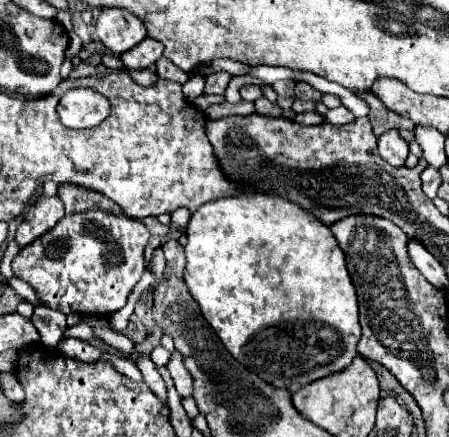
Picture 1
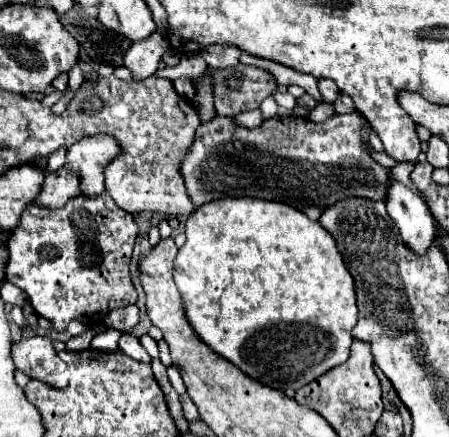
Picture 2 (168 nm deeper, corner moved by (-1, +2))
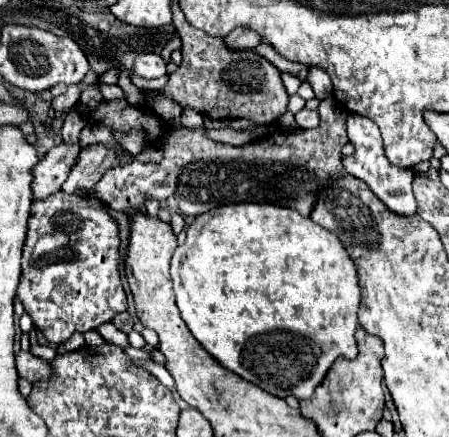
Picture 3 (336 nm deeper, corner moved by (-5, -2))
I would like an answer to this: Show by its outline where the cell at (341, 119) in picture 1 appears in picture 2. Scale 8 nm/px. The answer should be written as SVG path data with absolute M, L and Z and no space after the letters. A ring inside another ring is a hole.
M323 103L323 105L315 105L315 107L309 111L307 117L309 117L311 121L323 121L325 117L331 117L333 113L335 113L333 105L325 105L325 103Z

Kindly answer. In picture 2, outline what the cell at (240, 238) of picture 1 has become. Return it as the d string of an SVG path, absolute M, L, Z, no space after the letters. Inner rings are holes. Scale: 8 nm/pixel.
M219 199L219 201L211 201L211 203L201 205L199 209L195 209L189 215L189 219L185 223L185 235L187 235L187 241L179 249L179 253L175 257L175 265L173 265L175 285L181 293L181 303L183 303L183 311L185 311L189 325L193 327L197 337L201 341L205 341L205 345L209 345L217 355L231 361L235 367L239 367L251 379L255 379L267 387L281 389L281 391L285 391L285 389L297 391L303 385L307 385L307 383L315 381L317 377L321 377L323 373L327 373L329 369L333 369L349 359L349 347L353 343L351 329L357 323L357 303L355 303L353 277L347 271L333 237L329 235L327 229L321 227L319 221L309 221L309 217L305 217L305 213L301 213L299 209L293 209L291 205L277 203L277 201Z

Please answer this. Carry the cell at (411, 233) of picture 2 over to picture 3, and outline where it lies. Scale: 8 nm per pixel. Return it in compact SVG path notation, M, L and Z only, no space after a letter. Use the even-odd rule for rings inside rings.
M357 129L357 133L349 133L349 141L355 147L355 153L351 157L343 157L343 165L349 175L365 181L369 189L397 215L409 215L415 217L417 213L417 201L411 191L411 181L413 181L413 171L411 169L401 169L389 163L389 159L383 153L383 141L381 133L373 133L373 129Z

